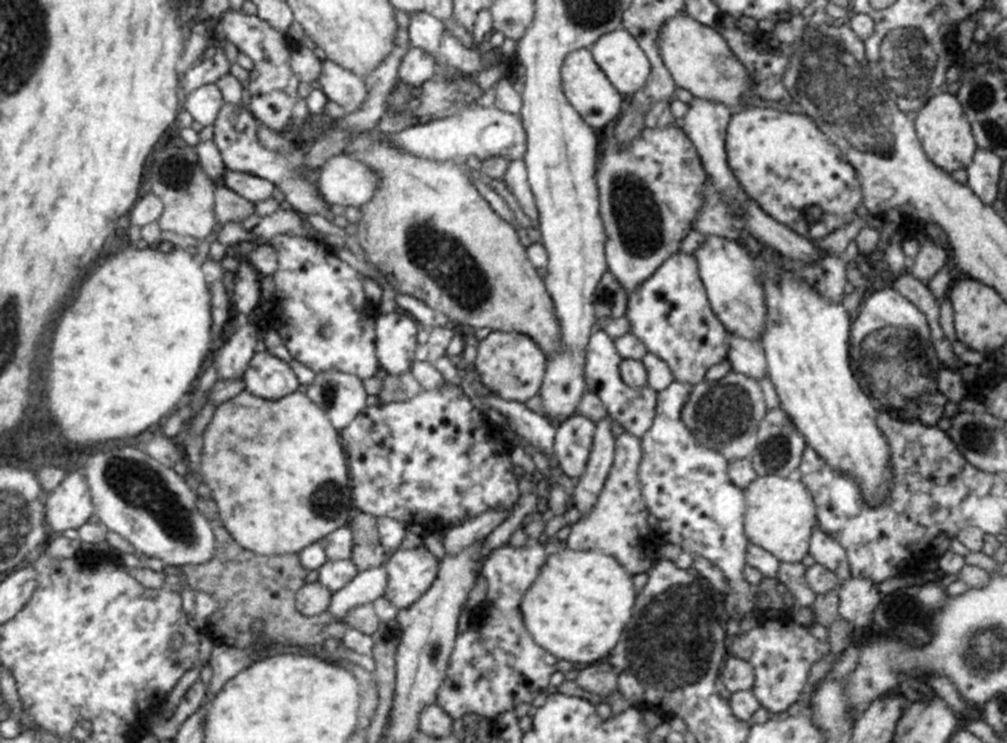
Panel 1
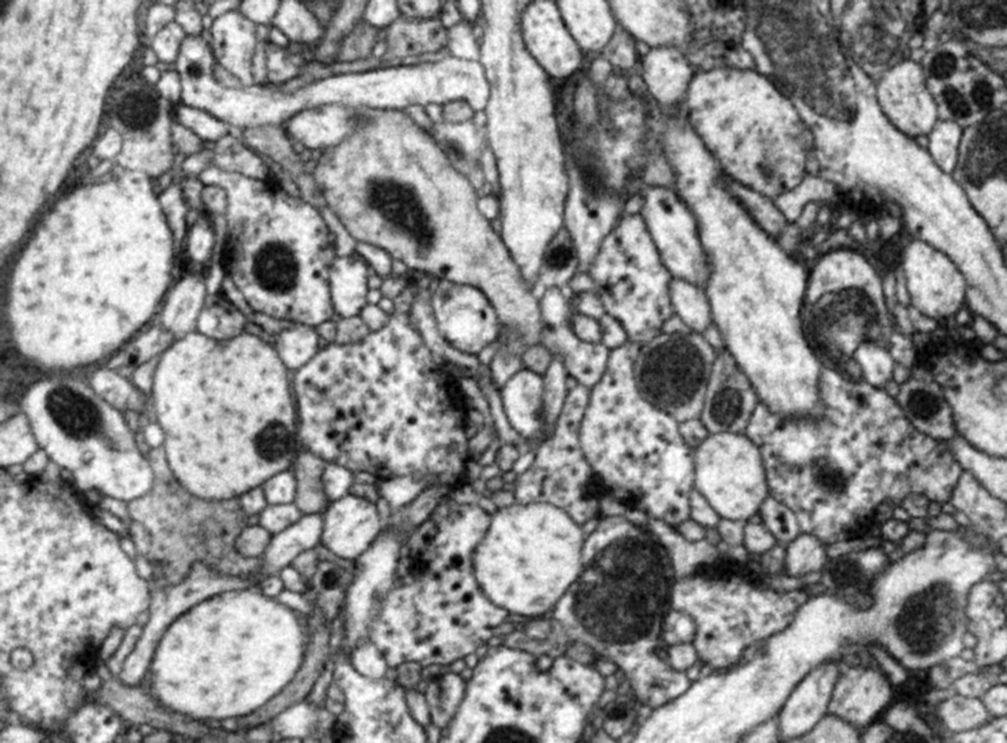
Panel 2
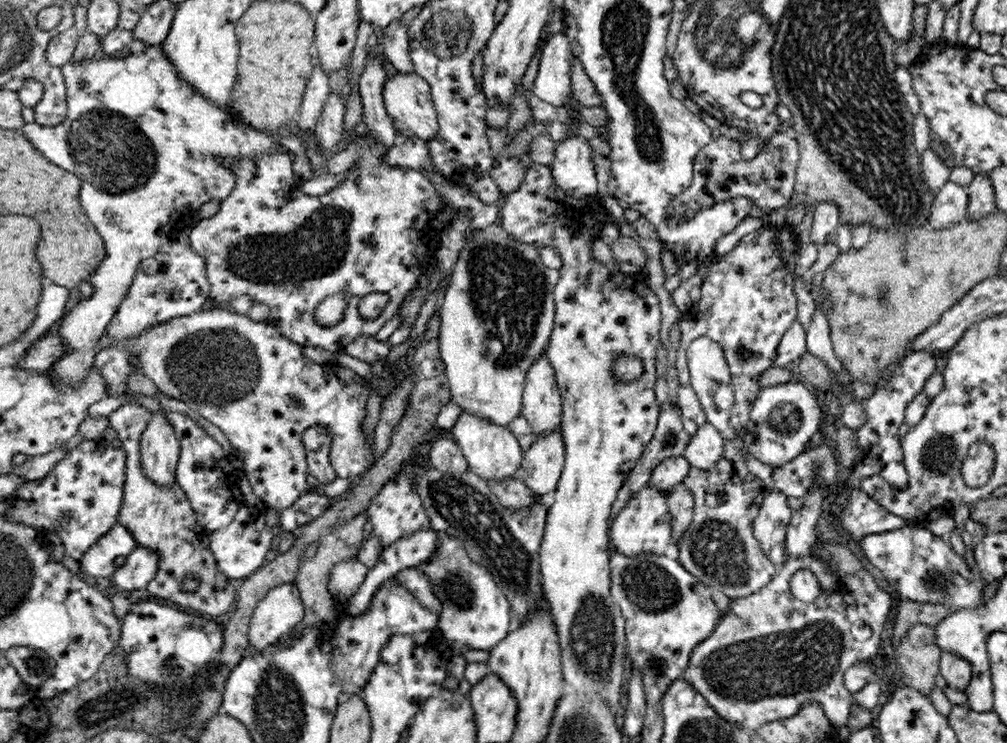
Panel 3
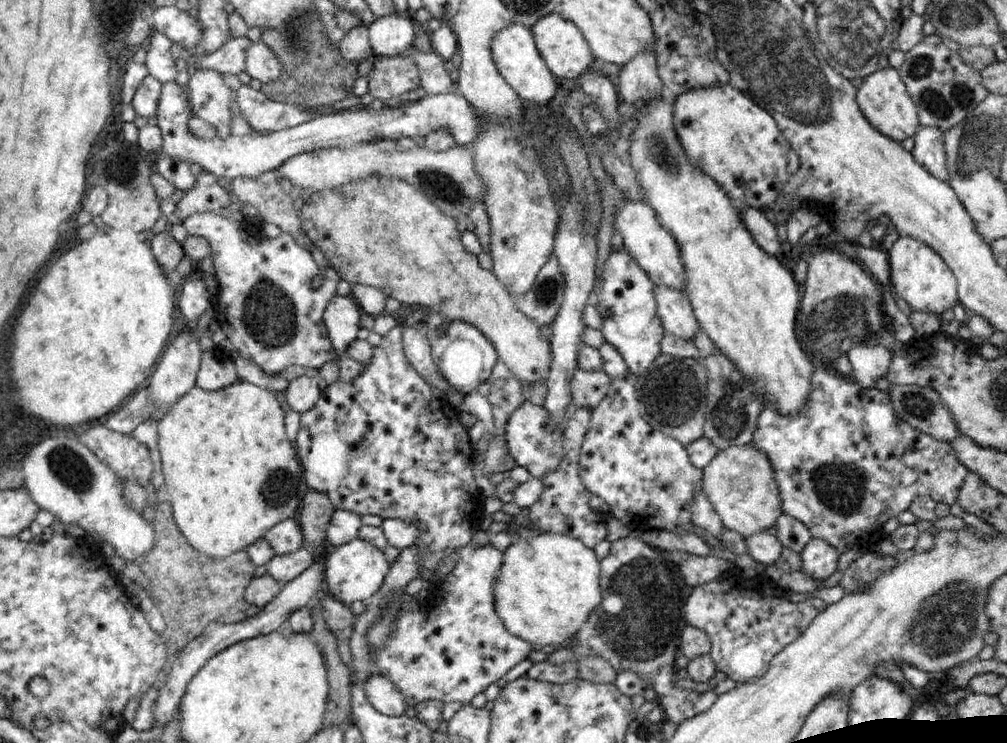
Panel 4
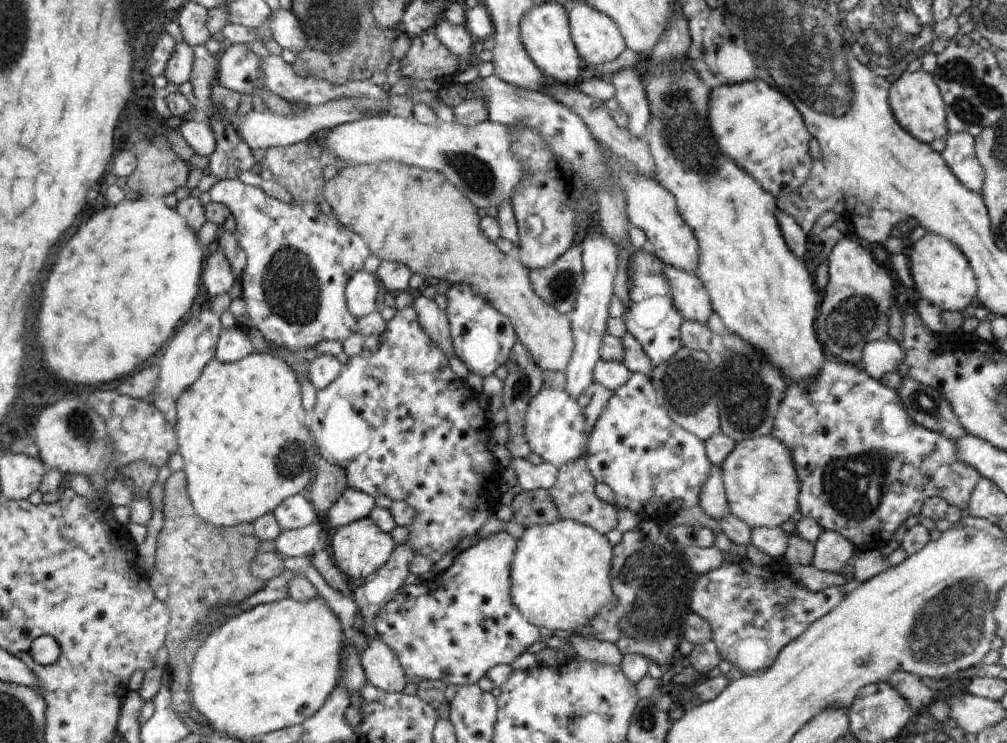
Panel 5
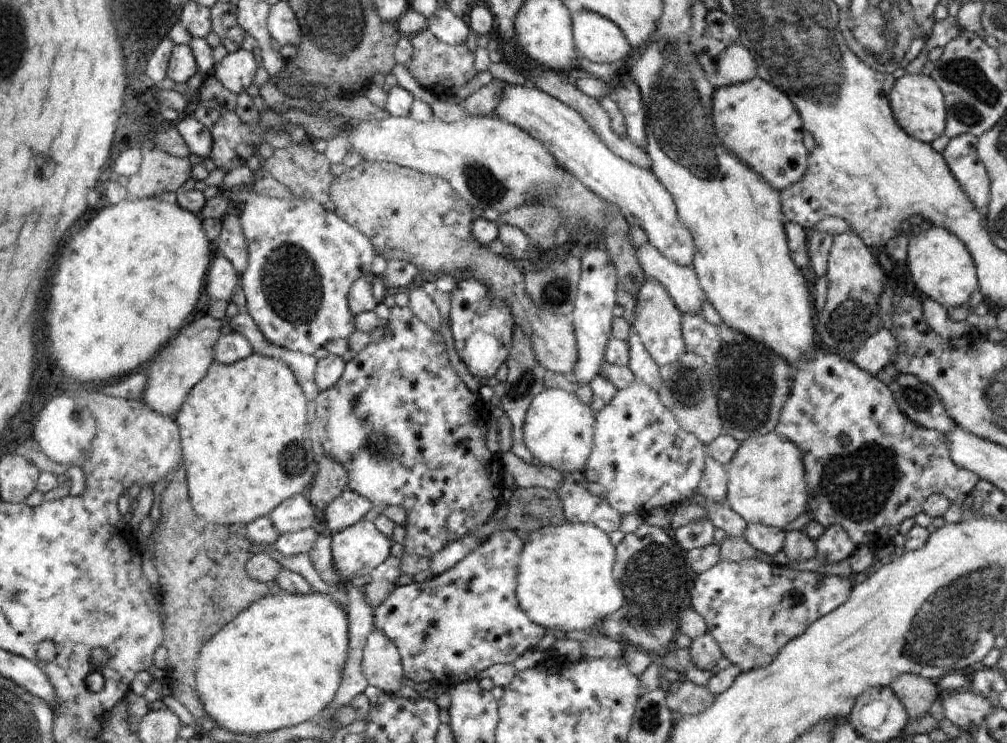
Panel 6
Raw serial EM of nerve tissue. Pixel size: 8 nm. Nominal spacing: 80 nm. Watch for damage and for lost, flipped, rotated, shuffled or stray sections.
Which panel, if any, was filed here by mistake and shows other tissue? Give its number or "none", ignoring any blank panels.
3

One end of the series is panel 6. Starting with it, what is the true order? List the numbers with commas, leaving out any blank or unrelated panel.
6, 5, 4, 2, 1

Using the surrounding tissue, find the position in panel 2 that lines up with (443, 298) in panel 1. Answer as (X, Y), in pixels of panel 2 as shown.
(397, 245)

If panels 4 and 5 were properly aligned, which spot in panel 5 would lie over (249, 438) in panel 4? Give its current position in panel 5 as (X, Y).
(264, 410)

